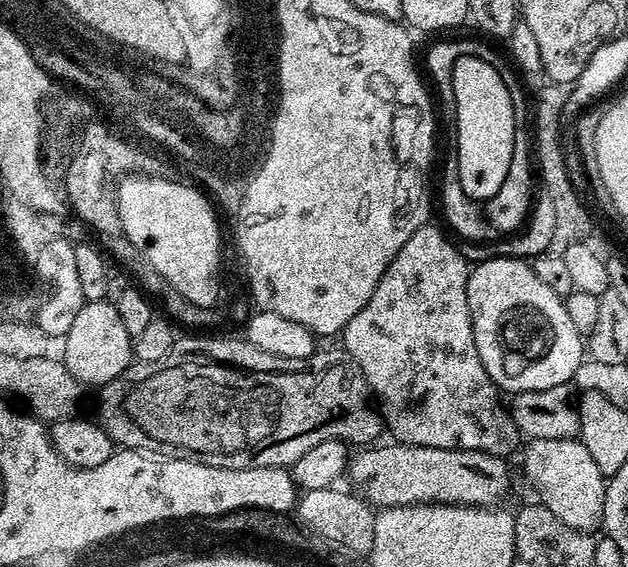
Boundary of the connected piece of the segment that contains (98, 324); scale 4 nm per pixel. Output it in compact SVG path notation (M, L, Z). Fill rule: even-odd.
M107 299L90 300L78 310L78 318L74 318L74 326L70 326L68 335L63 337L64 365L74 374L81 385L96 384L103 386L118 378L133 363L133 339L126 334L126 326L122 326L122 318L118 318L115 303Z

